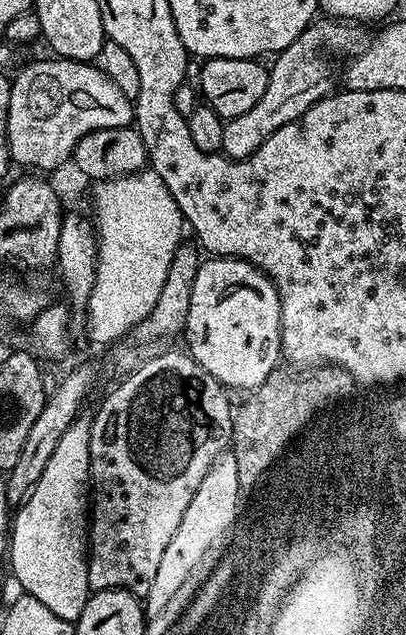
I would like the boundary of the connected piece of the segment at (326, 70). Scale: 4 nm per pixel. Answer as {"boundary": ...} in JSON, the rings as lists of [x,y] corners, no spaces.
{"boundary":[[[321,17],[310,23],[298,39],[287,45],[287,49],[279,52],[272,60],[273,67],[271,63],[268,68],[269,80],[267,89],[263,89],[263,97],[259,97],[259,101],[255,101],[247,113],[224,120],[221,151],[225,158],[246,159],[248,155],[253,155],[259,145],[271,137],[271,133],[283,129],[283,125],[307,113],[311,105],[334,94],[333,63],[340,64],[346,57],[358,55],[367,46],[367,34],[361,27],[364,26],[353,21]]]}

